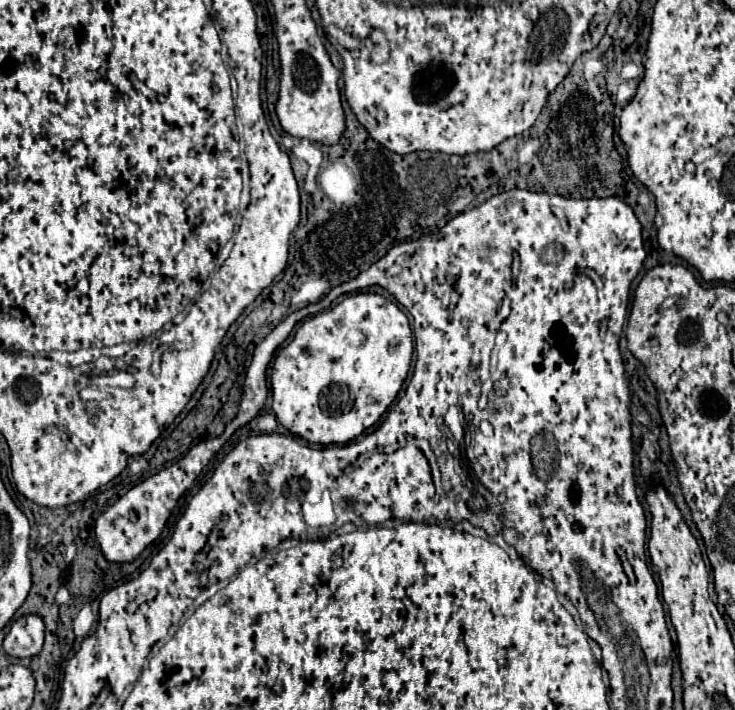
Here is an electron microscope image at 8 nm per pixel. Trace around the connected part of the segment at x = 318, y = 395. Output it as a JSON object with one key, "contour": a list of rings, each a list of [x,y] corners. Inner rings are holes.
{"contour":[[[374,292],[346,296],[334,308],[306,318],[292,342],[288,342],[272,364],[272,410],[278,422],[310,444],[344,444],[374,426],[396,400],[414,354],[414,338],[406,314],[396,302]]]}

